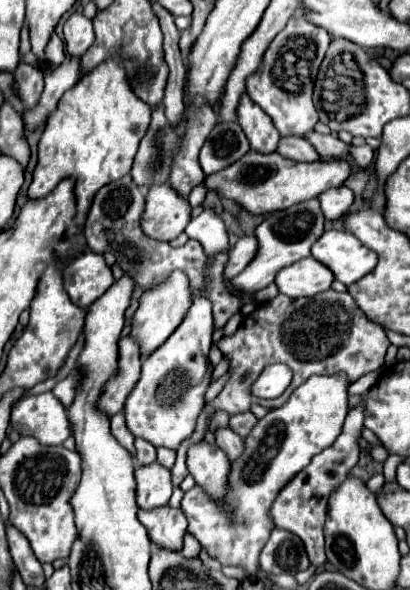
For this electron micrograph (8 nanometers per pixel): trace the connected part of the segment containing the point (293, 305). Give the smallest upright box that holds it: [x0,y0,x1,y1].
[172,290,390,486]

